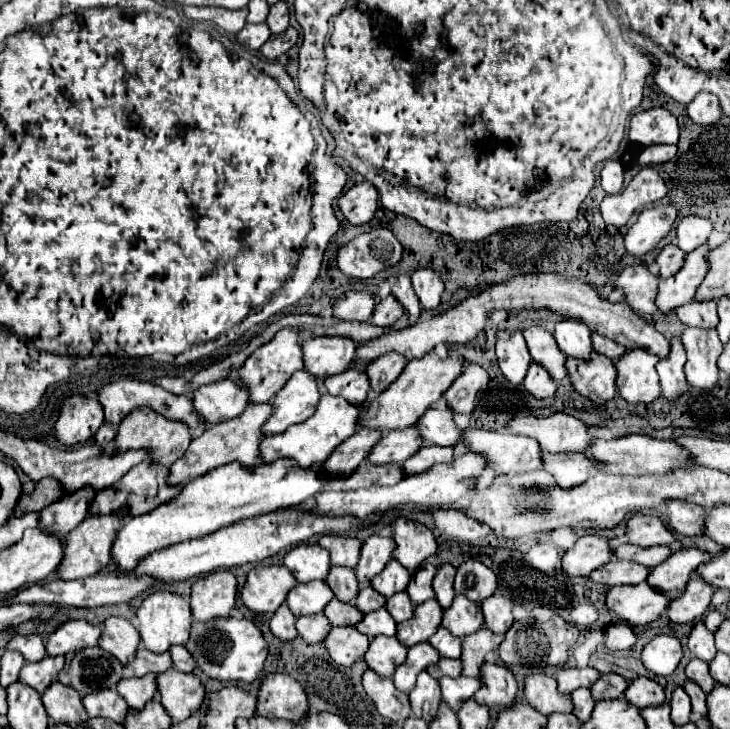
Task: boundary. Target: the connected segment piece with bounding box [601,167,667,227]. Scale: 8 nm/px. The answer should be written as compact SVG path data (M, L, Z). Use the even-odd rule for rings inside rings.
M643 167L633 181L617 195L607 195L601 203L601 217L607 225L621 227L631 215L667 195L661 175L653 167Z

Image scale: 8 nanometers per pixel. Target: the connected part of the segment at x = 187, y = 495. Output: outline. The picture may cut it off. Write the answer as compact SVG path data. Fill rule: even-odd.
M283 459L271 465L255 465L243 469L241 465L223 465L207 473L207 477L197 477L183 485L177 495L153 511L133 517L125 521L125 525L117 531L111 563L115 565L115 573L133 571L141 559L147 555L171 547L181 541L199 539L223 525L231 525L241 519L257 517L259 513L271 513L275 509L287 509L301 505L309 497L323 491L325 481L319 477L319 467L299 469L295 461Z

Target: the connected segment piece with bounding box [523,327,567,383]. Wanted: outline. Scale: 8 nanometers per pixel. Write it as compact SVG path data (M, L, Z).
M541 327L525 329L523 335L525 335L533 361L537 365L541 365L543 369L547 369L547 373L551 375L551 379L555 383L561 383L567 377L567 369L565 369L567 357L563 357L563 353L559 353L555 337L547 329L541 329Z

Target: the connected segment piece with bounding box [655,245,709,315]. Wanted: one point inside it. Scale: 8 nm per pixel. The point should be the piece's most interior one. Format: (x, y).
(677, 290)

